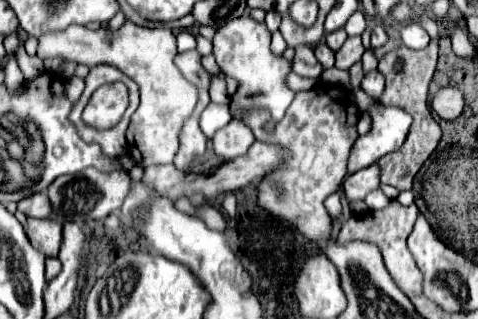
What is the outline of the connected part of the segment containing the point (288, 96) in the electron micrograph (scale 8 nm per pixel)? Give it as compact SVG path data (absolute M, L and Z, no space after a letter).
M251 16L235 18L221 26L213 36L213 56L223 74L239 80L239 90L231 100L233 110L253 110L253 108L267 108L275 120L285 116L285 110L295 98L295 92L287 88L285 76L291 72L291 64L283 56L273 56L269 50L271 32L265 24L255 22Z

